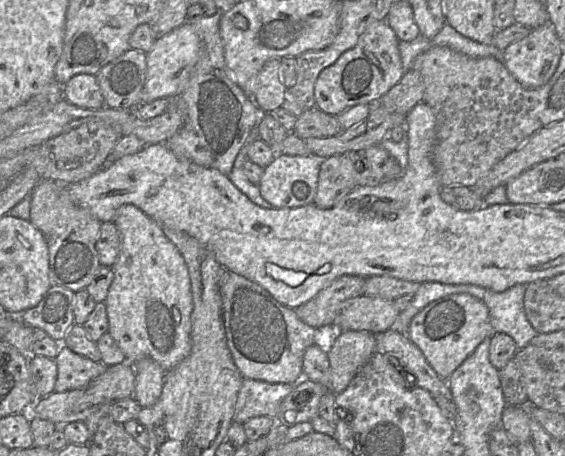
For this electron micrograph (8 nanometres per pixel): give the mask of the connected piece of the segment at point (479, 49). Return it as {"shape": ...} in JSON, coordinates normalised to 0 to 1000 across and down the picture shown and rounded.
{"shape":[[[788,53],[779,70],[761,86],[765,101],[743,103],[756,112],[766,103],[793,103],[798,110],[837,127],[871,125],[890,138],[890,110],[881,107],[871,96],[851,96],[837,90]]]}

